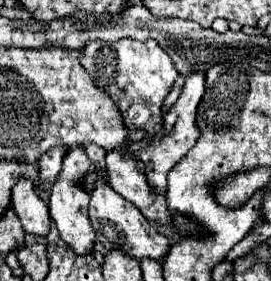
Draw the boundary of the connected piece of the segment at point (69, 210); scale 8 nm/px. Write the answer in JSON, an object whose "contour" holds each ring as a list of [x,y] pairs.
{"contour":[[[69,148],[65,154],[65,162],[61,168],[61,174],[57,176],[55,184],[53,184],[53,192],[51,192],[51,204],[49,204],[49,214],[57,224],[59,236],[63,242],[67,242],[77,254],[87,254],[93,250],[95,244],[95,230],[89,224],[87,218],[87,204],[91,194],[85,192],[85,188],[81,186],[81,178],[85,178],[85,174],[91,172],[91,160],[87,158],[83,148]]]}

